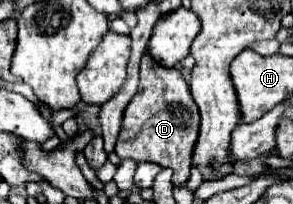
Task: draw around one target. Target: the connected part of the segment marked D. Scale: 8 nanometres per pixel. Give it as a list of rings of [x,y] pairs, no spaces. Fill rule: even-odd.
[[[144,54],[140,64],[140,86],[134,98],[128,102],[120,136],[116,142],[116,154],[136,162],[156,162],[174,170],[174,186],[184,184],[192,170],[192,150],[200,132],[200,112],[190,96],[190,86],[176,68],[164,68]]]

